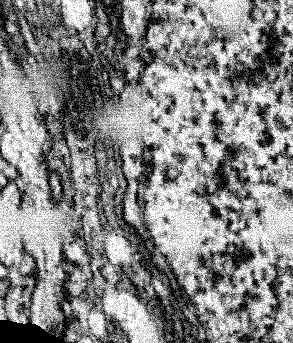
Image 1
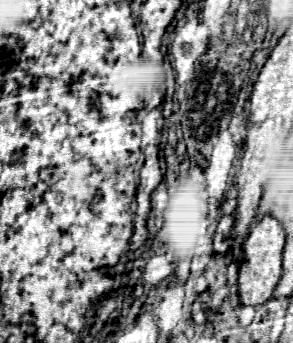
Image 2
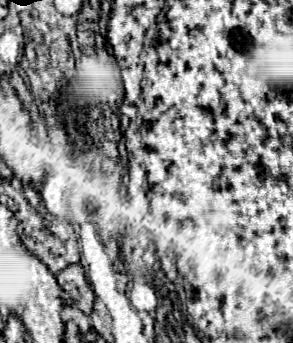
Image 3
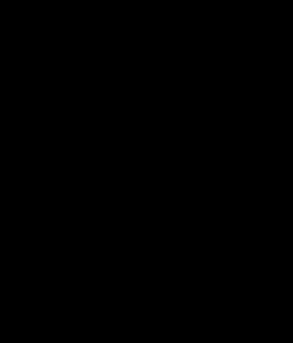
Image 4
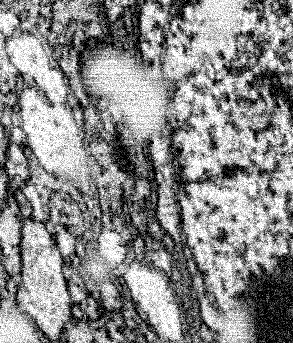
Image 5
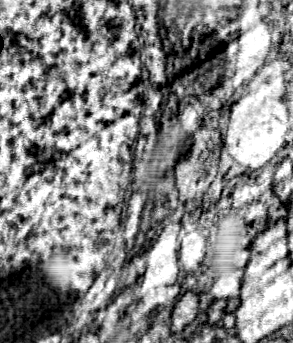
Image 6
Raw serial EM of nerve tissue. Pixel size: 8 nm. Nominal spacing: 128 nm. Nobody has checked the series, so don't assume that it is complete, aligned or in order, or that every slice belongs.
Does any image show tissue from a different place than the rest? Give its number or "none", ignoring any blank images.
none

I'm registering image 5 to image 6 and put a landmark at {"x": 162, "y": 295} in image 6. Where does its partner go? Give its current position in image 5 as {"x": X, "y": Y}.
{"x": 146, "y": 294}

